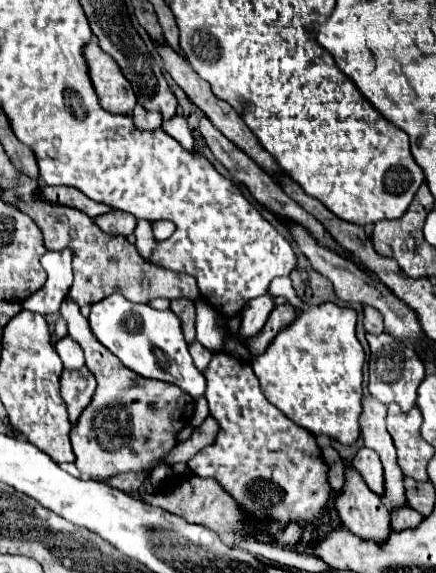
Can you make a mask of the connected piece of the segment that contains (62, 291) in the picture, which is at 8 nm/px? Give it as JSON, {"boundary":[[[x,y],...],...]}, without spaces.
{"boundary":[[[70,248],[46,252],[40,258],[40,264],[46,270],[48,280],[42,286],[42,290],[26,298],[22,306],[32,312],[40,312],[44,316],[56,314],[72,286],[72,258],[73,253]]]}

